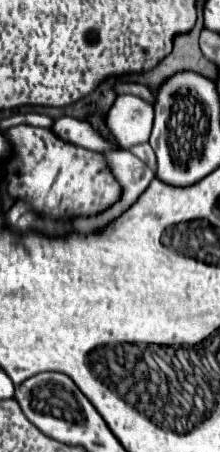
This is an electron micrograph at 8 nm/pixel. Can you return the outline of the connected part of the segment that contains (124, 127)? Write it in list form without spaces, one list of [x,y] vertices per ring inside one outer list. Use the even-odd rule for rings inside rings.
[[[122,94],[116,108],[108,112],[108,128],[122,148],[148,142],[154,122],[154,106],[138,96]]]

